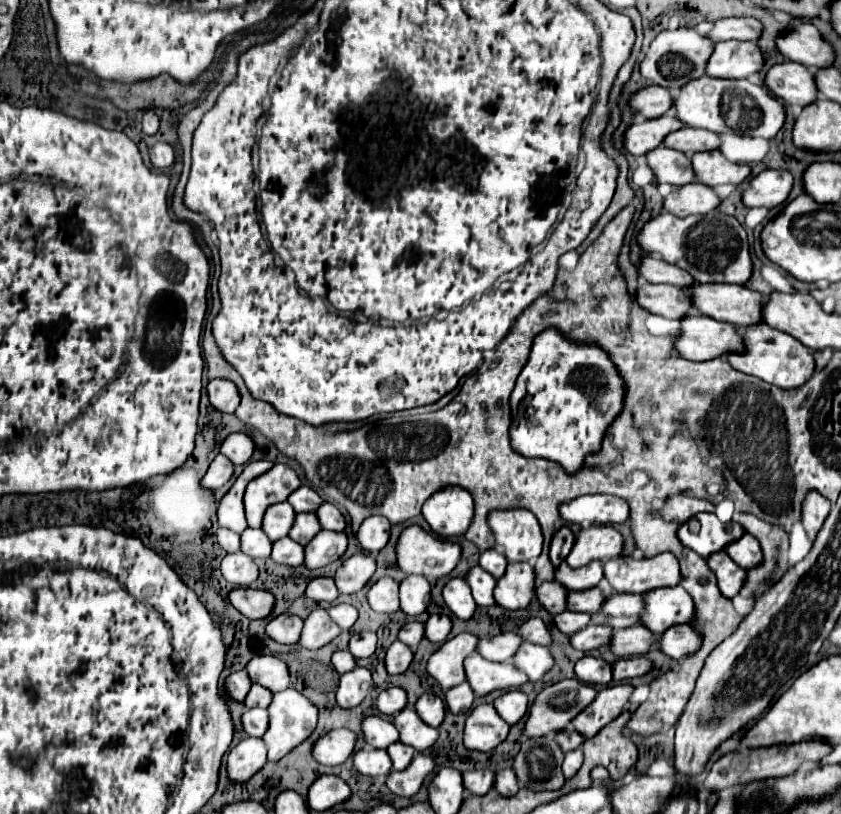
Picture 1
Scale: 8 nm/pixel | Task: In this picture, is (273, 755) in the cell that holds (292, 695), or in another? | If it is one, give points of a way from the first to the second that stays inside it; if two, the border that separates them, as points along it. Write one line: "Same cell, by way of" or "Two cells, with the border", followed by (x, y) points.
Same cell, by way of (278, 720)

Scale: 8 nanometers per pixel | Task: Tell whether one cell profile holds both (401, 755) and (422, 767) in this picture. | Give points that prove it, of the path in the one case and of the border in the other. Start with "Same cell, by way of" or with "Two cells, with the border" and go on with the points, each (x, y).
Two cells, with the border (393, 770), (405, 771), (410, 766), (410, 763), (413, 762), (414, 755), (417, 752)

